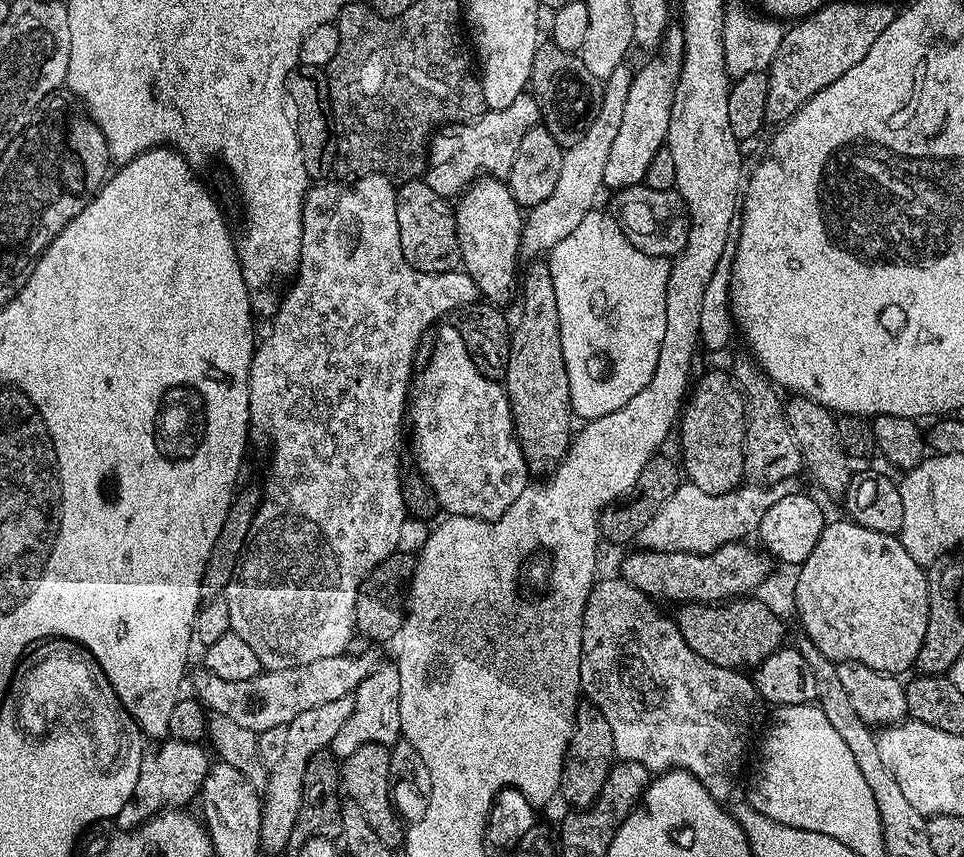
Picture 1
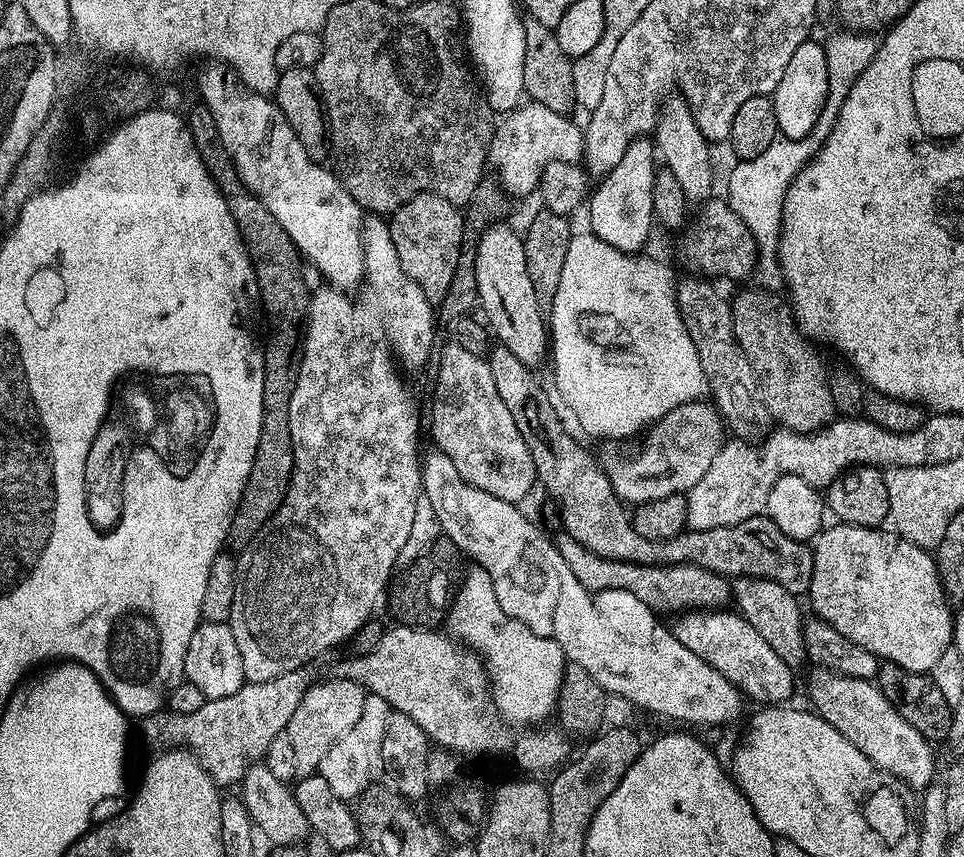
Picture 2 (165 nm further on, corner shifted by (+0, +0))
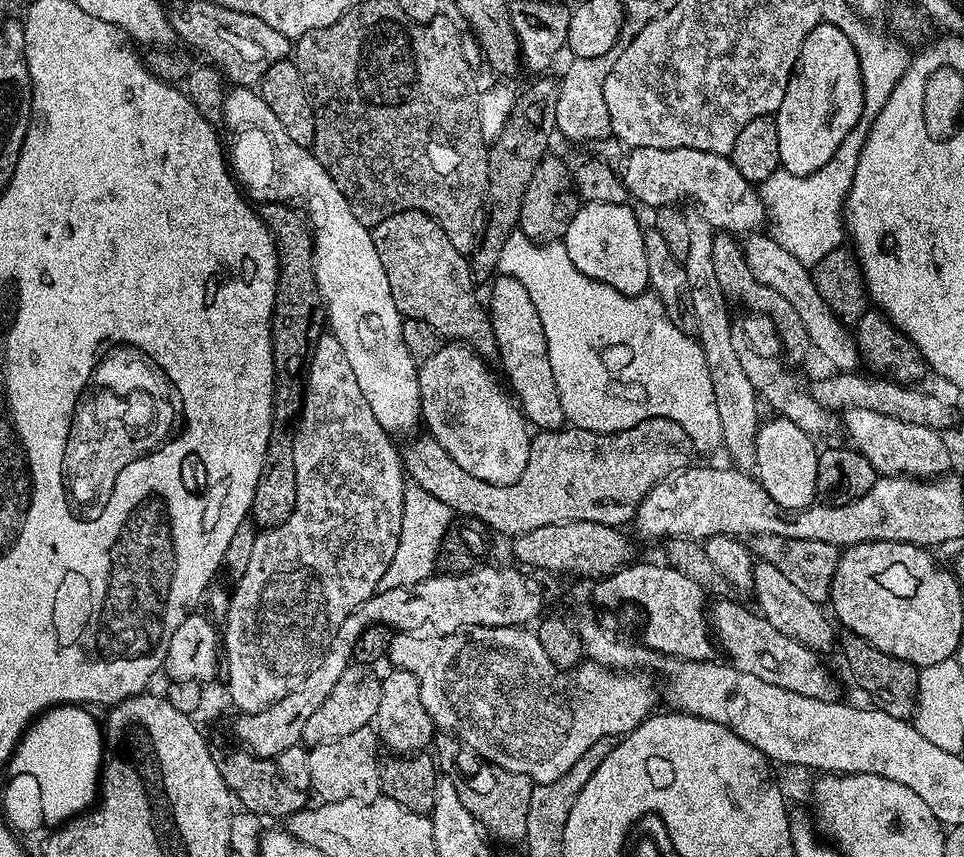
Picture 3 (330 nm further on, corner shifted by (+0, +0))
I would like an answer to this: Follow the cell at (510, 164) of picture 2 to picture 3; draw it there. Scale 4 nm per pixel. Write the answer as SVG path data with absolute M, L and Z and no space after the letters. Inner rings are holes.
M614 138L597 141L594 148L598 150L597 155L618 174L629 195L650 208L669 207L679 203L678 200L694 198L713 229L730 234L757 231L767 219L767 208L759 191L738 173L731 157L690 150L689 147L646 146L627 150Z

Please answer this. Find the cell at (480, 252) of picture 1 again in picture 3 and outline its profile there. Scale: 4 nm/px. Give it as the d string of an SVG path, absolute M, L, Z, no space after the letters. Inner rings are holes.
M497 275L491 281L492 297L486 300L486 311L492 322L498 364L504 367L508 375L507 387L514 397L519 409L524 413L525 421L533 429L555 432L565 427L562 398L554 382L554 370L550 370L550 354L546 346L546 334L542 330L542 318L526 294L526 286L513 276Z

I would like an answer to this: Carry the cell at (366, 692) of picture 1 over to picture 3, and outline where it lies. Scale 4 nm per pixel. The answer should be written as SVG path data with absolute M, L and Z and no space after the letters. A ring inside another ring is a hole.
M375 727L359 728L337 740L314 744L310 748L311 791L320 795L321 801L330 800L379 800L382 745Z

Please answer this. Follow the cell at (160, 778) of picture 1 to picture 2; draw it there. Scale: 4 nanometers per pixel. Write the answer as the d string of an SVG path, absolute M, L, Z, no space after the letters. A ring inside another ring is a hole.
M305 666L290 670L290 674L270 678L270 682L246 682L238 694L230 694L230 698L205 700L204 705L194 710L194 714L167 710L151 712L139 721L144 740L150 747L156 748L152 750L187 749L217 786L239 785L244 775L263 761L266 750L270 750L270 742L274 742L274 738L287 729L290 718L294 718L298 702L302 702L314 683L312 670Z

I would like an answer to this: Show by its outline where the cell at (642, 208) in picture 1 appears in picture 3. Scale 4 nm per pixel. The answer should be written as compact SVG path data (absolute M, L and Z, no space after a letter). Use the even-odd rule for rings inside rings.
M762 234L749 235L742 244L744 256L750 266L750 274L754 274L758 282L770 286L770 290L778 290L778 294L782 294L782 298L786 298L786 302L790 302L790 306L798 310L798 318L802 318L802 326L808 331L811 347L816 347L833 364L833 369L842 372L853 371L856 368L855 364L858 364L856 337L834 315L830 306L826 306L822 294L818 294L809 265L798 262L798 258L790 254L790 250L782 250L782 246L778 246L778 242L772 239L771 235L760 235Z

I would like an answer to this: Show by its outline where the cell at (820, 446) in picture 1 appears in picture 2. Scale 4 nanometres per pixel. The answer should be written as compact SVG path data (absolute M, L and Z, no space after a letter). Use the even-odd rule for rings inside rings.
M751 291L732 296L730 303L734 335L754 372L764 411L777 420L777 425L794 432L811 434L831 424L837 411L830 398L826 368L824 372L815 354L808 349L809 341L796 323L791 307L785 301L783 304L775 292Z

